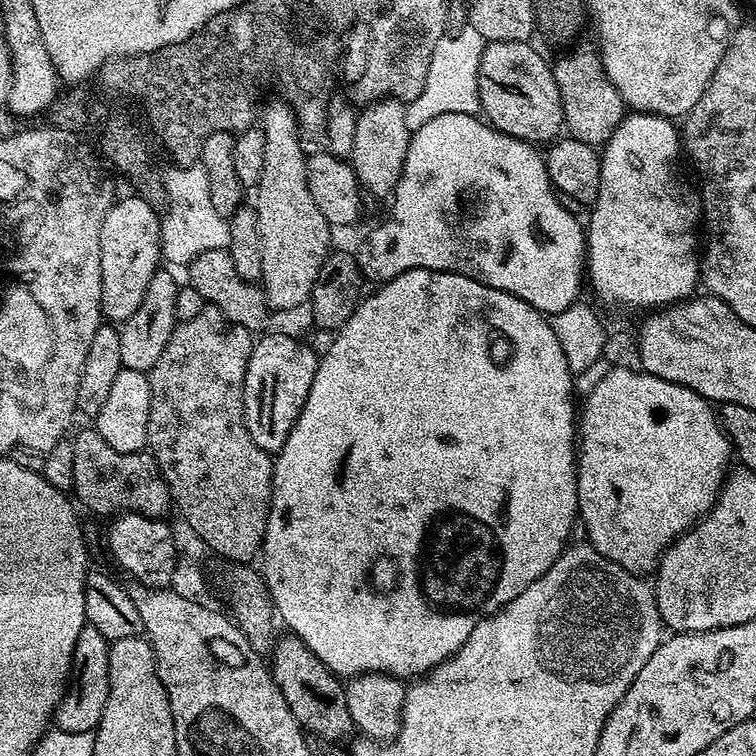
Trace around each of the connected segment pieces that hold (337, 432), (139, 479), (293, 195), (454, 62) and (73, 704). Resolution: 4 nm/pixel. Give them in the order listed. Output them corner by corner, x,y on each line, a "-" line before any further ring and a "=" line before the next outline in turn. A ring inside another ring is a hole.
415,268
409,272
398,274
390,282
379,285
375,290
369,291
360,301
360,305
350,314
350,318
335,333
332,345
328,353
319,357
314,374
314,382
310,386
310,394
304,403
302,414
298,422
290,430
286,442
280,452
275,453
272,465
272,505
266,522
266,534
264,535
264,547
262,549
262,575
268,584
268,592
272,596
272,604
276,608
277,617
282,621
289,633
298,637
307,648
323,662
328,669
341,678
353,676
365,676
367,672
386,672
397,680
405,682
413,678
419,678
434,668
445,664
454,653
457,652
470,638
474,626
478,623
482,614
491,614
505,608
518,594
526,590
526,586
533,584
550,566
560,557
566,545
569,543
570,524
578,515
576,507
576,465
578,452
574,447
574,441
578,436
578,416
572,413
572,402
568,399
570,394
570,373
567,368
565,355
562,354
561,343
557,335
550,328
549,317
539,312
534,306
522,302
509,292
503,292
497,288
486,286
474,278
466,278
462,274
453,272
435,272
425,268
=
92,426
74,436
70,440
74,450
72,492
77,501
80,499
90,511
100,516
110,515
112,508
125,508
128,511
125,513
141,512
139,515
144,518
163,517
163,512
172,504
172,495
168,493
166,482
151,452
112,452
110,446
102,442
102,434
98,434
=
277,98
268,109
263,109
262,120
264,116
264,165
260,168
260,185
256,188
256,201
254,207
258,214
258,238
262,242
262,274
260,280
264,290
264,297
268,300
269,309
280,312
288,312
291,308
296,308
299,304
307,305
312,299
312,291
314,290
314,282
318,278
318,270
322,270
324,261
330,255
330,247
328,243
332,240
334,235
333,229
326,222
326,218
322,214
322,210
318,210
318,205
314,203
314,194
310,194
308,189
308,156
304,152
305,145
302,143
302,137
298,131
296,116
292,112
292,107
288,105
283,99
=
463,25
456,34
445,35
438,40
430,62
426,84
419,97
405,105
404,117
410,132
421,129
426,122
441,114
464,113
477,115
480,112
478,94
478,66
481,65
482,50
485,40
472,25
=
85,626
72,654
72,674
68,681
68,688
64,697
56,708
54,724
59,731
70,734
94,733
99,726
103,710
106,707
106,698
110,692
110,675
107,666
109,641
98,630

